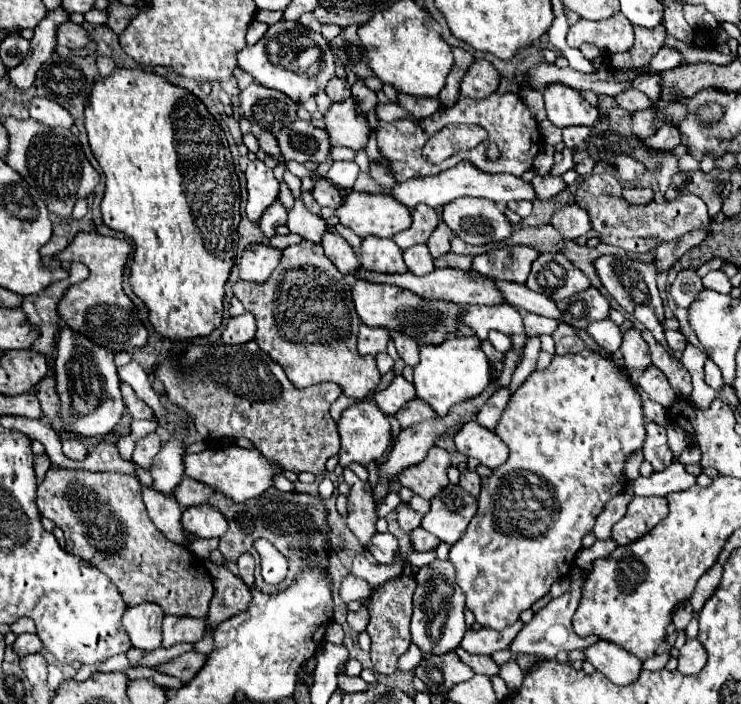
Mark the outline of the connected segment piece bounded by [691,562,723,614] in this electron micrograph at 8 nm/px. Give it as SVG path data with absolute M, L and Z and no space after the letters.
M717 562L717 564L713 564L713 568L711 568L709 572L705 572L705 574L701 576L701 580L697 582L695 592L693 592L693 596L691 596L691 606L693 606L693 612L695 612L695 614L703 608L703 604L711 598L711 594L713 594L715 588L719 586L721 574L723 574L723 568L721 568L721 564Z

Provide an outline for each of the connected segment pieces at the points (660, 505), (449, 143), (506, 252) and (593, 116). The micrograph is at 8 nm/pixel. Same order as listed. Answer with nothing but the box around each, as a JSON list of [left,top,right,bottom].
[[611,496,669,546],[423,124,487,164],[471,246,539,284],[543,84,599,128]]

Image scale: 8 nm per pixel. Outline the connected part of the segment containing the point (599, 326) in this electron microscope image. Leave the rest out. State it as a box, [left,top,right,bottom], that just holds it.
[587,318,623,354]

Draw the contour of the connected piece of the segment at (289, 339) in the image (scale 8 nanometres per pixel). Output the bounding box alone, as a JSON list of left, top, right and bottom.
[233,240,381,398]

